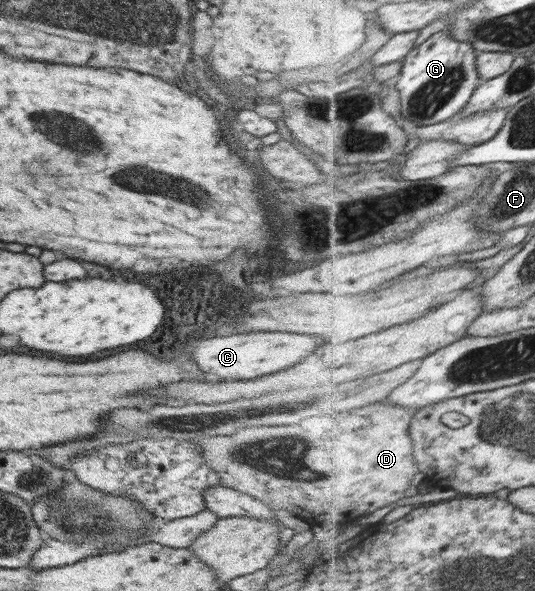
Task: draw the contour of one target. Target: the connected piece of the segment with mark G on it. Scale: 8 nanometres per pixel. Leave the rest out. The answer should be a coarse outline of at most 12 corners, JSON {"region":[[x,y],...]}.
{"region":[[448,29],[414,47],[396,83],[420,127],[462,113],[483,81]]}

